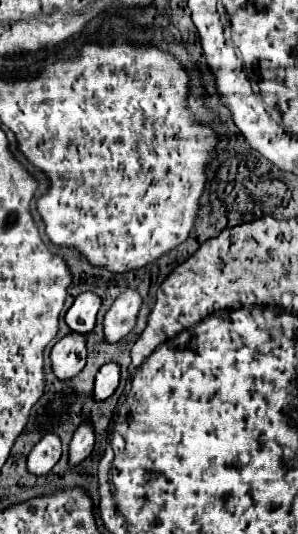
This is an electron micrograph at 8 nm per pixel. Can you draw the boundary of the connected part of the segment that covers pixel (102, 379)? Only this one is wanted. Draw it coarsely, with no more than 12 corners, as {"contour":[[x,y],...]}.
{"contour":[[120,363],[100,367],[94,399],[108,399],[120,383]]}

